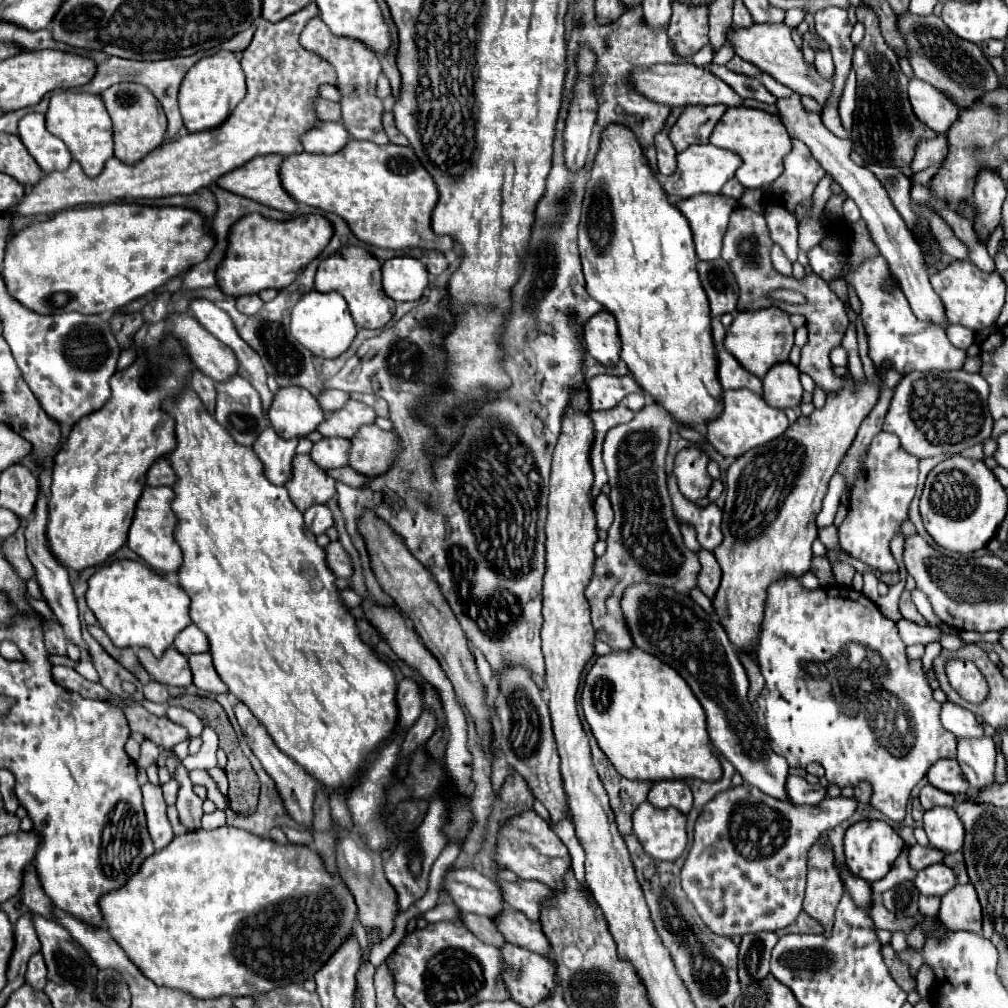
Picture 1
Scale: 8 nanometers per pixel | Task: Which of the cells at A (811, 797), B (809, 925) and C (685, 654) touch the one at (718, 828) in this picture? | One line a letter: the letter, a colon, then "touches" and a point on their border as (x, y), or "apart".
A: touches (806, 804)
B: touches (789, 924)
C: touches (764, 792)

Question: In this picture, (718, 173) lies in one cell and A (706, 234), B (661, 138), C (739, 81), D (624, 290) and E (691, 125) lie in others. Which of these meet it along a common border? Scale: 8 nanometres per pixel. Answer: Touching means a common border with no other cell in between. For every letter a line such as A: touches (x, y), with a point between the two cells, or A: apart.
A: touches (702, 192)
B: touches (675, 169)
C: apart
D: touches (665, 190)
E: touches (692, 144)

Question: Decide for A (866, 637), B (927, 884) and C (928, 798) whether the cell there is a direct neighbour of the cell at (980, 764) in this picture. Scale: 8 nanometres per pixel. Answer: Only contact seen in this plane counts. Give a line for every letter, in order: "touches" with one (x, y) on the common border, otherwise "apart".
A: touches (956, 747)
B: apart
C: apart

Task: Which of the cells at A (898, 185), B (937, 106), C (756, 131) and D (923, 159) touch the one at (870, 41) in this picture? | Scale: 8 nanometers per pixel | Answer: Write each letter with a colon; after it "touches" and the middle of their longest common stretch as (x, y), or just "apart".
A: touches (881, 164)
B: touches (915, 113)
C: apart
D: touches (917, 143)

